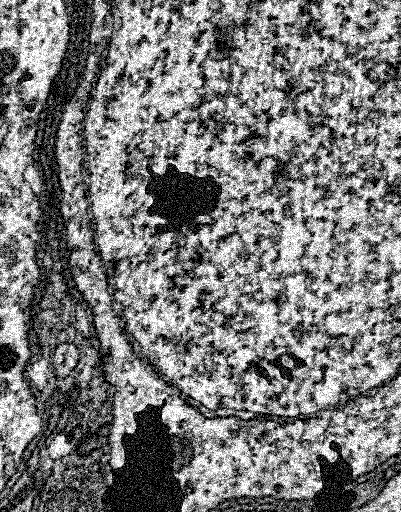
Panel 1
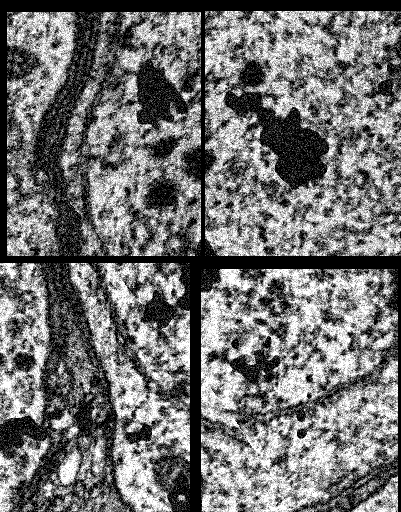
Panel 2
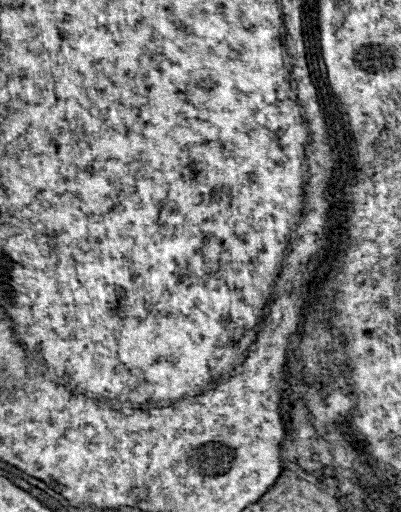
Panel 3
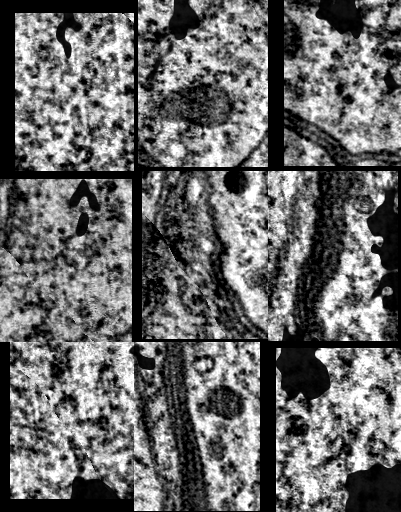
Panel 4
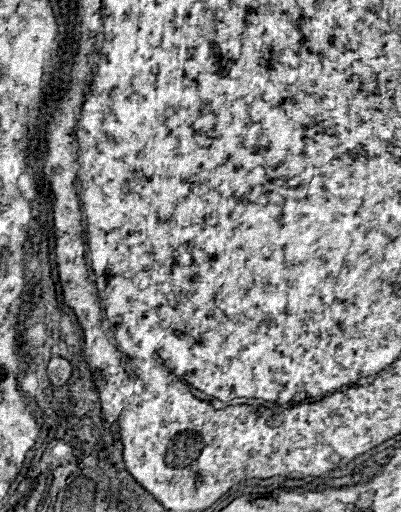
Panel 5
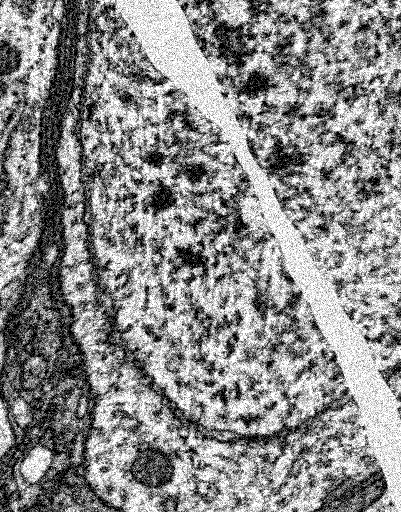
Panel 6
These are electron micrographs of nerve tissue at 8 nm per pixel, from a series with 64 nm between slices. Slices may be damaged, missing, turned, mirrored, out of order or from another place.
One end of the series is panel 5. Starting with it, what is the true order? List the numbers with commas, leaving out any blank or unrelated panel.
5, 1, 6, 2, 3, 4

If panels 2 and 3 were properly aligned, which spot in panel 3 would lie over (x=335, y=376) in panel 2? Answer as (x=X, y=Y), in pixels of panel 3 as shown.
(x=67, y=372)

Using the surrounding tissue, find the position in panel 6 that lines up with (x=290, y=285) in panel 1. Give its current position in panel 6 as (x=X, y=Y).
(x=272, y=288)

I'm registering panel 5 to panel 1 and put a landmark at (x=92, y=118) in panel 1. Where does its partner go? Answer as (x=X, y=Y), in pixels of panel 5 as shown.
(x=86, y=130)

